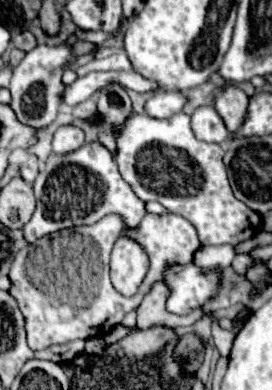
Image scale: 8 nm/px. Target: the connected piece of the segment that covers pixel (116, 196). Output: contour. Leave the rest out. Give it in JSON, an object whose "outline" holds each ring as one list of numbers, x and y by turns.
{"outline":[[96,141,64,157,52,155,34,181,34,195,36,211,22,229,28,243,68,227,92,225,108,213,120,213,128,227,136,227,146,213,144,201,140,201,132,187,122,179,114,157]]}

